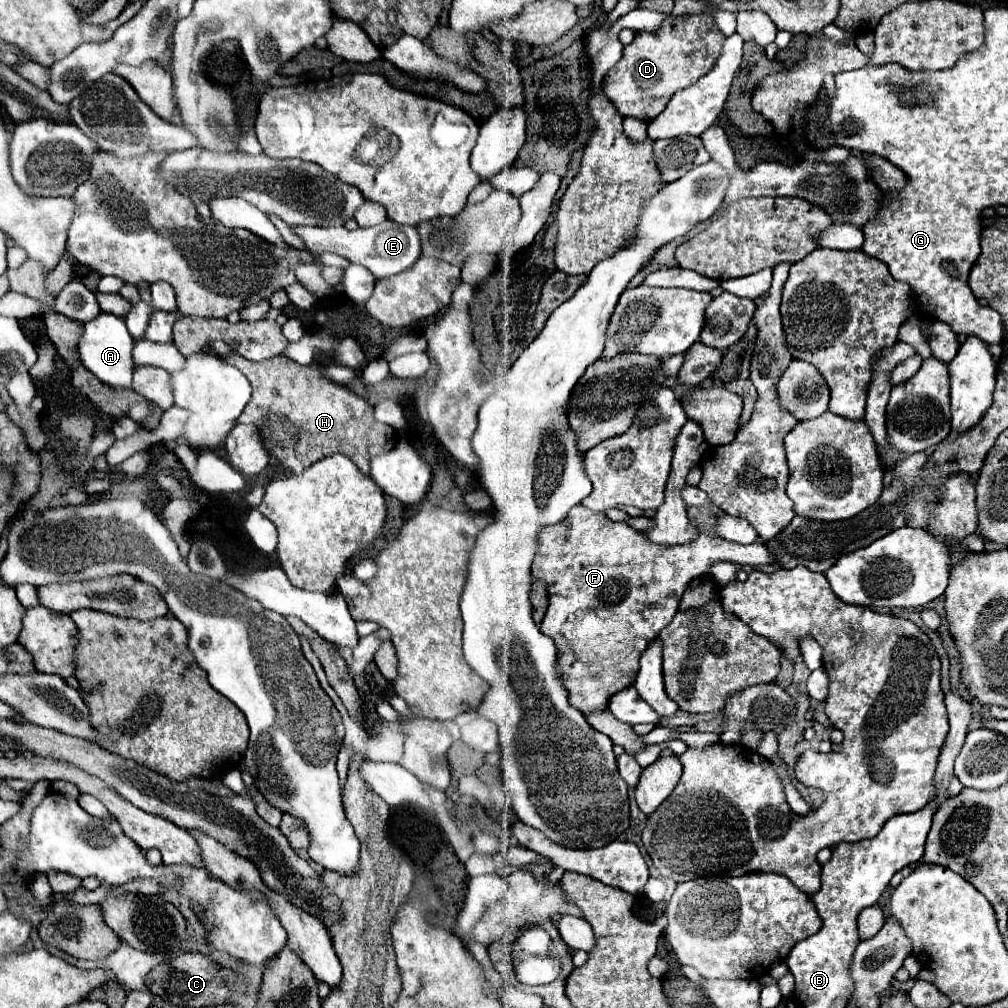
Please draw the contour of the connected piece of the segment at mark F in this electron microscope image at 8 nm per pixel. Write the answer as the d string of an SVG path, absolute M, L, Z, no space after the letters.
M581 503L575 505L563 523L543 527L539 531L539 549L533 559L531 575L547 585L549 609L541 623L541 633L549 635L559 649L559 671L563 685L569 691L569 701L583 715L605 709L609 699L635 683L639 671L639 657L657 639L659 631L667 627L679 609L679 601L689 581L697 575L705 575L717 561L731 561L739 565L767 565L775 557L763 541L751 545L739 545L725 539L711 539L701 533L693 543L663 547L645 539L627 523L615 523L605 513L591 511Z

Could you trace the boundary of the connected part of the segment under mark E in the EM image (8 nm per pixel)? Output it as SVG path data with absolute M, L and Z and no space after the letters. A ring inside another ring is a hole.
M387 219L375 227L365 227L365 229L359 227L357 231L349 231L345 227L295 225L293 233L303 239L305 247L311 253L315 253L315 255L321 255L325 251L337 253L337 255L349 259L351 263L359 263L359 265L367 267L377 279L391 277L391 275L397 275L397 273L409 269L421 255L421 241L419 241L417 229L412 226L399 226L397 223L391 223L391 219Z

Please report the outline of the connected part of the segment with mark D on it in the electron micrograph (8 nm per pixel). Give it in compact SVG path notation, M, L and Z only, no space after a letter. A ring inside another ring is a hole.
M709 13L671 17L663 23L661 31L635 35L633 43L623 49L621 61L607 73L603 93L621 117L633 117L649 123L667 107L675 91L691 87L695 79L701 79L711 71L721 55L723 41L725 35L717 29L713 15Z

